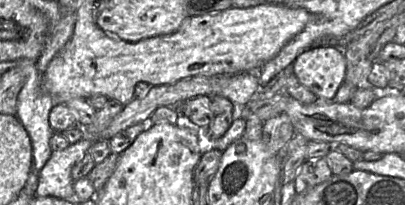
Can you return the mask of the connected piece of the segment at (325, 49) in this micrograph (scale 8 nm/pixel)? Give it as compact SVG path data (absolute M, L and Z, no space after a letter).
M330 44L313 45L296 57L292 71L319 101L332 101L345 81L344 48Z

